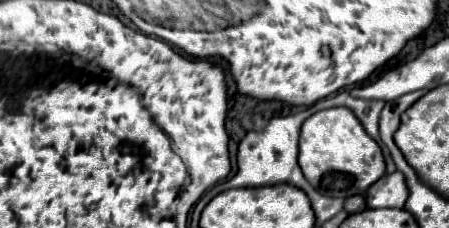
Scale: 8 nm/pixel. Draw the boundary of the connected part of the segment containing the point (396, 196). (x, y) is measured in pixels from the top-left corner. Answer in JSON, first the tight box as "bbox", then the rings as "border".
{"bbox":[367,172,407,208],"border":[[[401,172],[381,176],[381,180],[371,184],[367,190],[369,208],[403,208],[405,200],[407,200],[407,186]]]}

